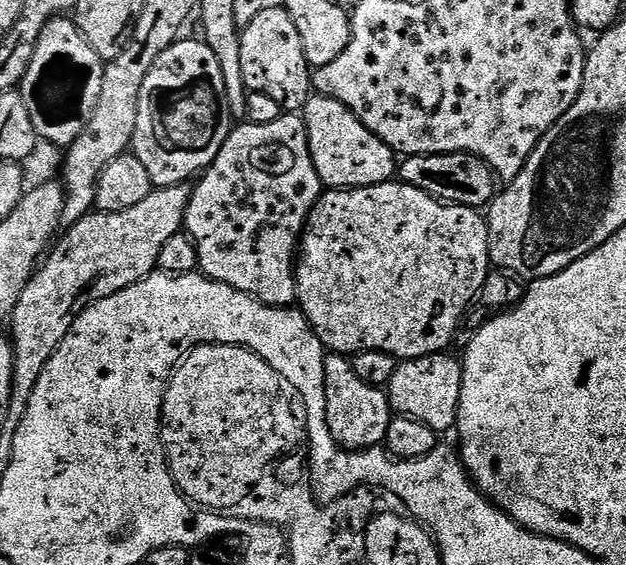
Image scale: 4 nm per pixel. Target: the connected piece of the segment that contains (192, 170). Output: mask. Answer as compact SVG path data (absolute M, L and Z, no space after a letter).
M201 39L175 41L168 51L156 59L152 71L144 79L144 87L140 87L140 107L136 111L136 131L132 152L144 163L144 168L156 187L163 185L180 185L197 178L213 161L226 142L226 133L218 128L222 120L227 120L226 92L224 91L224 74L220 71L220 63L216 55L212 55L212 47L208 47Z

